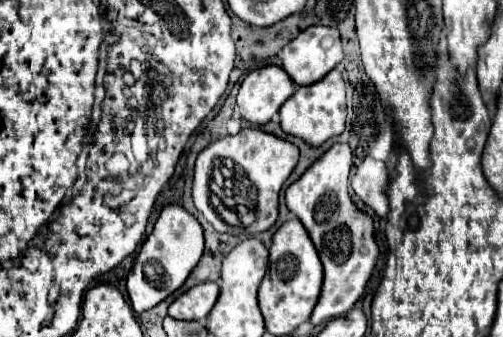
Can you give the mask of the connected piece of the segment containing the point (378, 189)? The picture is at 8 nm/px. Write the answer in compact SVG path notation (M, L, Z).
M365 157L351 179L353 191L361 197L361 201L369 209L373 209L373 213L379 219L385 219L385 215L389 213L387 195L385 195L387 177L389 175L387 175L387 167L383 161L375 161L373 157Z

